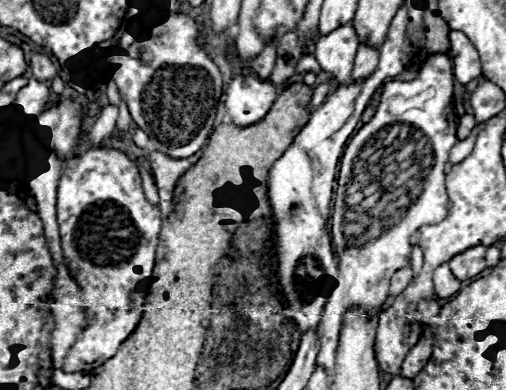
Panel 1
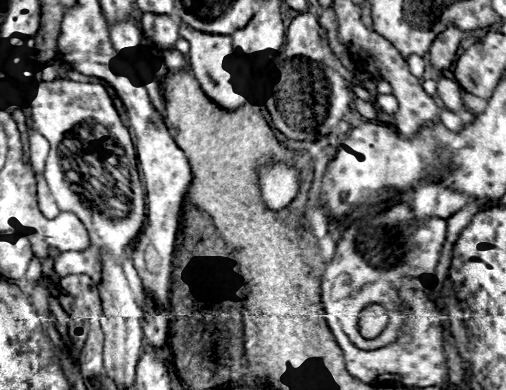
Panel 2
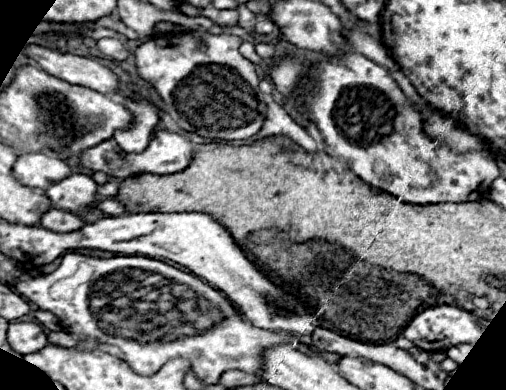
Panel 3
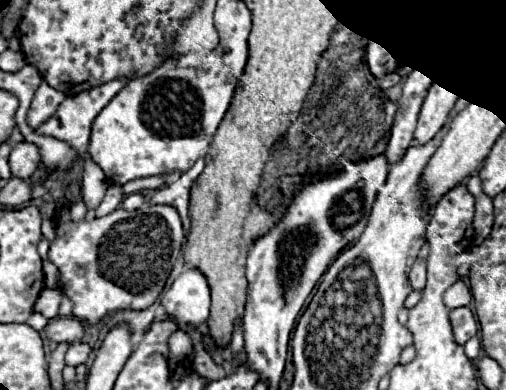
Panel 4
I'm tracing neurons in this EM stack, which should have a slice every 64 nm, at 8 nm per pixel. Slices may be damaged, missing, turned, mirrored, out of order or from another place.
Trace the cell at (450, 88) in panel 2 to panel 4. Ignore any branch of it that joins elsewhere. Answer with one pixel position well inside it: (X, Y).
(24, 156)

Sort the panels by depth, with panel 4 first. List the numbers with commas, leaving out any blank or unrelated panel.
4, 1, 3, 2

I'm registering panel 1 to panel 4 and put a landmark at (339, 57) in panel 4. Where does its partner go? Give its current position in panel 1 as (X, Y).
(201, 388)

